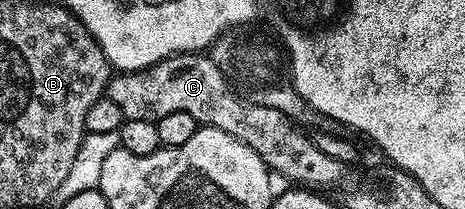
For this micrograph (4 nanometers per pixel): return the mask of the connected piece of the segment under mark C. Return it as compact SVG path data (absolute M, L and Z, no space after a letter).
M202 52L176 53L148 69L112 76L105 93L121 107L128 121L145 119L157 122L165 115L173 115L173 111L189 111L200 126L220 129L225 135L233 135L233 139L253 147L272 174L279 176L280 173L285 180L291 181L287 183L292 186L308 191L327 191L323 189L335 189L346 179L348 166L325 155L325 151L315 146L314 140L291 129L288 116L281 110L248 104L233 88L229 77L228 81L218 63L210 61Z

